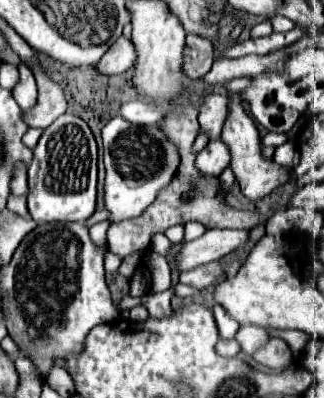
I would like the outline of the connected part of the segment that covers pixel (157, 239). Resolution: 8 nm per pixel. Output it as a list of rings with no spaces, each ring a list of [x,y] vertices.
[[[157,232],[157,234],[153,234],[153,238],[151,238],[151,250],[153,250],[153,252],[159,252],[159,254],[163,254],[163,256],[171,256],[171,242],[165,238],[165,234]]]

